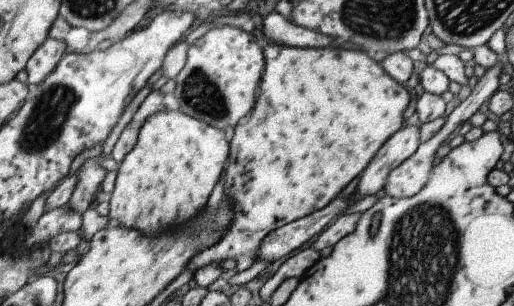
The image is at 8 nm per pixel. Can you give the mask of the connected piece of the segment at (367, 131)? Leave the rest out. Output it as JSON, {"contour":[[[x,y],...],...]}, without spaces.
{"contour":[[[259,28],[255,29],[252,33],[263,51],[264,67],[259,84],[261,90],[259,90],[259,96],[257,96],[257,100],[255,100],[253,110],[249,112],[249,116],[243,120],[241,126],[239,124],[234,126],[231,140],[227,142],[229,156],[224,168],[225,174],[223,174],[225,182],[223,184],[222,198],[225,198],[225,196],[229,198],[229,208],[235,214],[232,216],[231,222],[229,222],[229,228],[223,232],[223,236],[213,246],[209,246],[209,248],[205,248],[201,252],[195,252],[195,256],[189,258],[187,265],[188,263],[193,263],[193,266],[197,266],[197,269],[203,268],[207,264],[213,264],[213,261],[234,259],[237,270],[245,270],[256,260],[255,252],[257,252],[257,248],[259,248],[259,244],[265,238],[266,233],[327,206],[351,180],[356,180],[360,176],[362,170],[369,164],[373,155],[387,138],[402,127],[402,115],[405,109],[408,108],[411,98],[409,86],[406,84],[401,85],[399,82],[395,82],[393,78],[387,78],[387,74],[379,68],[379,64],[375,64],[373,60],[369,60],[359,50],[331,50],[331,48],[319,48],[319,50],[307,48],[307,50],[301,50],[301,48],[283,48],[283,46],[279,48],[279,44],[267,42],[261,36]]]}

